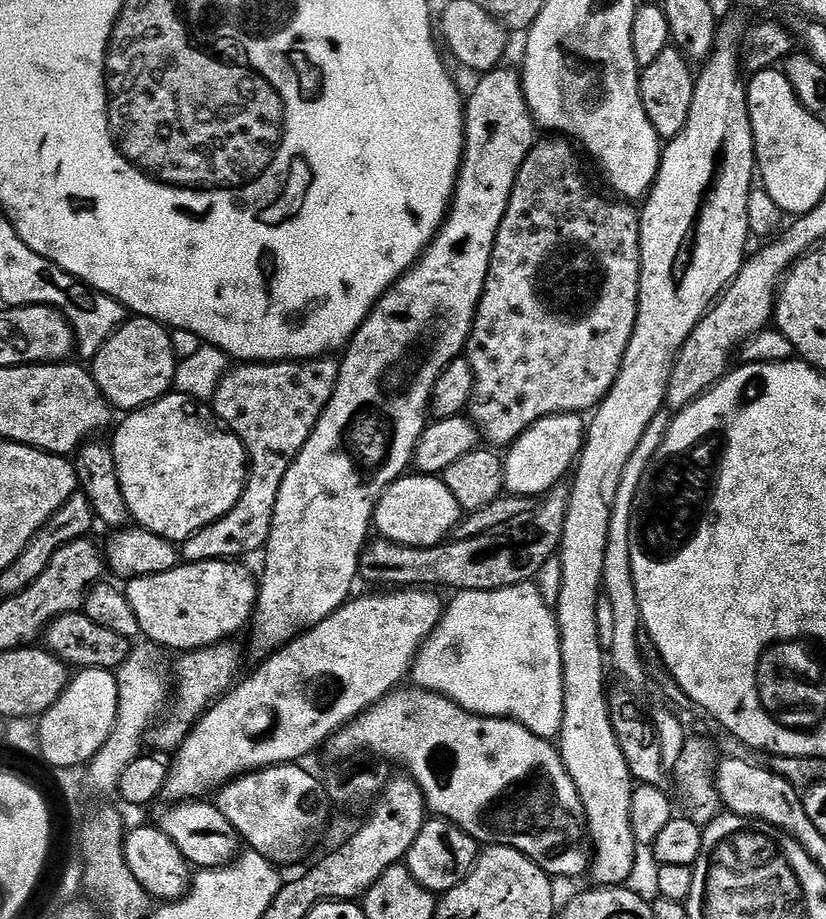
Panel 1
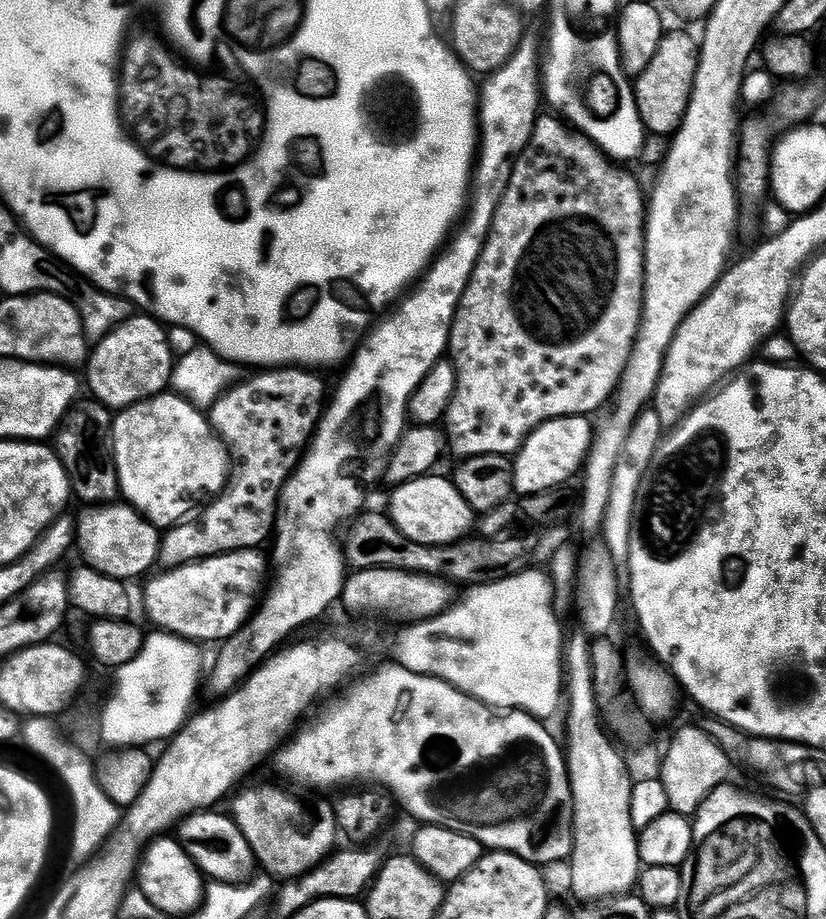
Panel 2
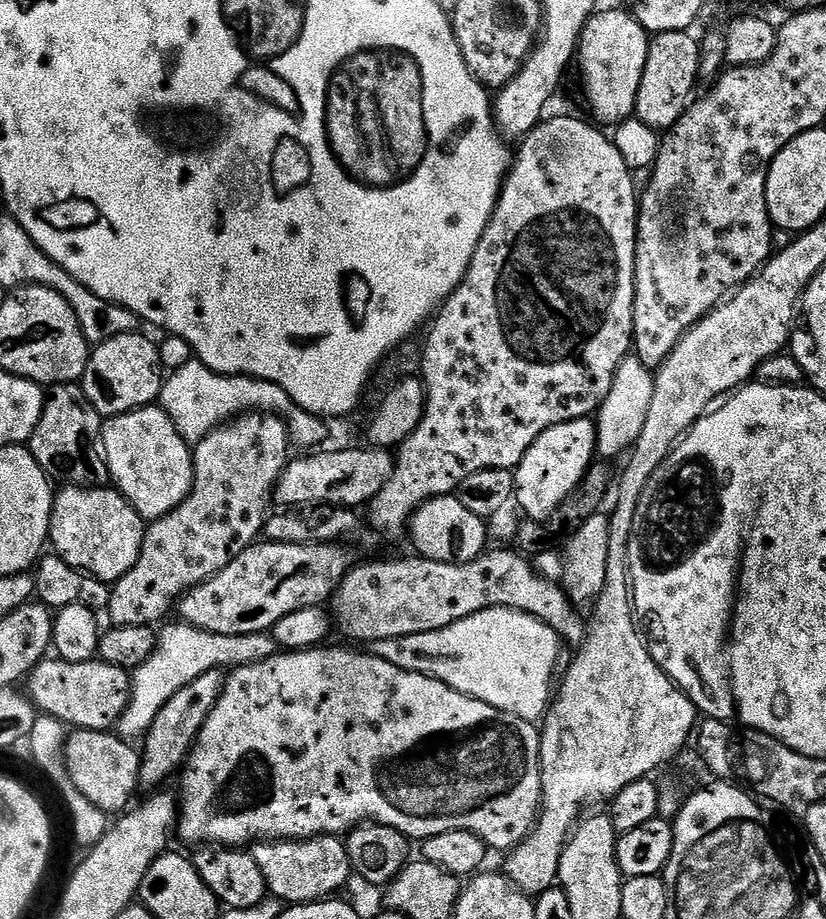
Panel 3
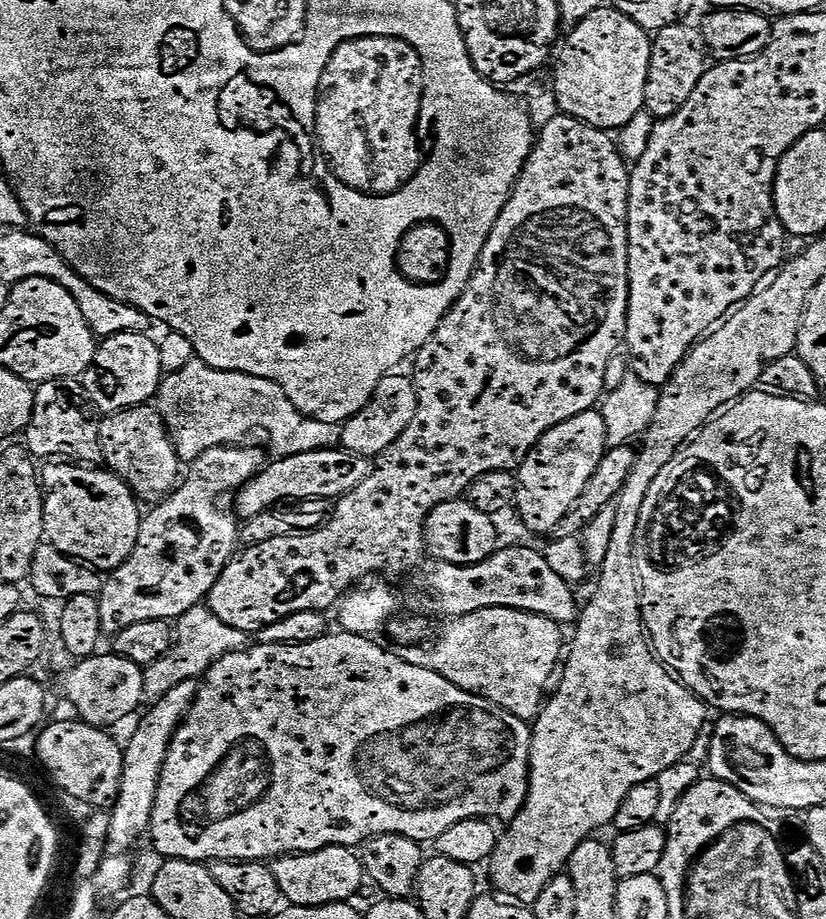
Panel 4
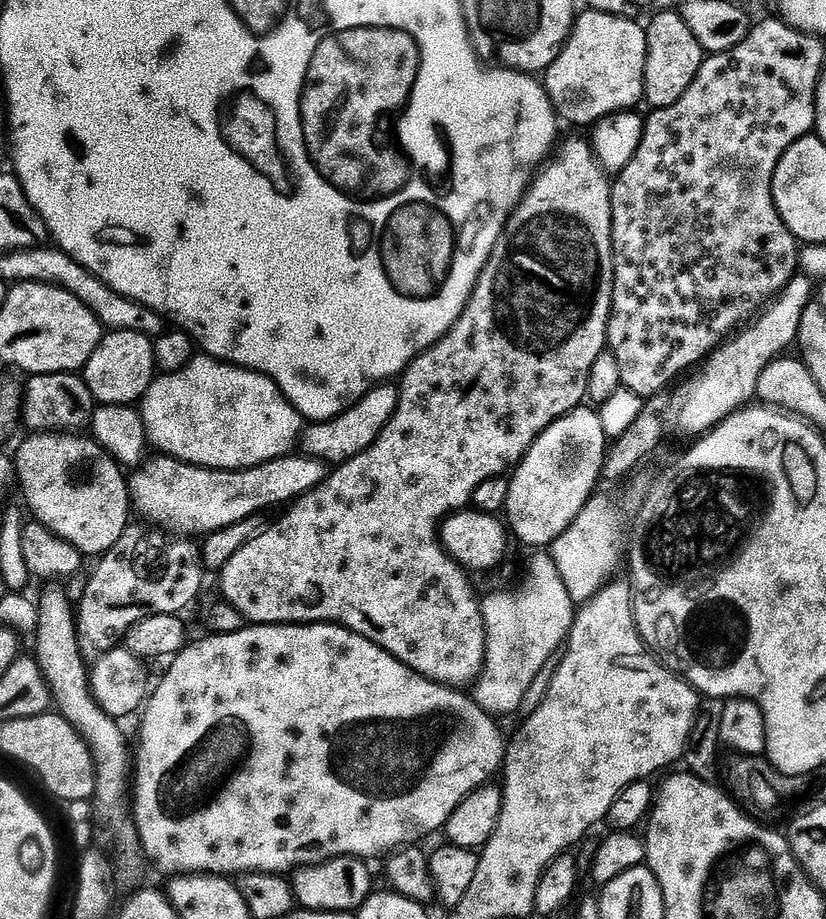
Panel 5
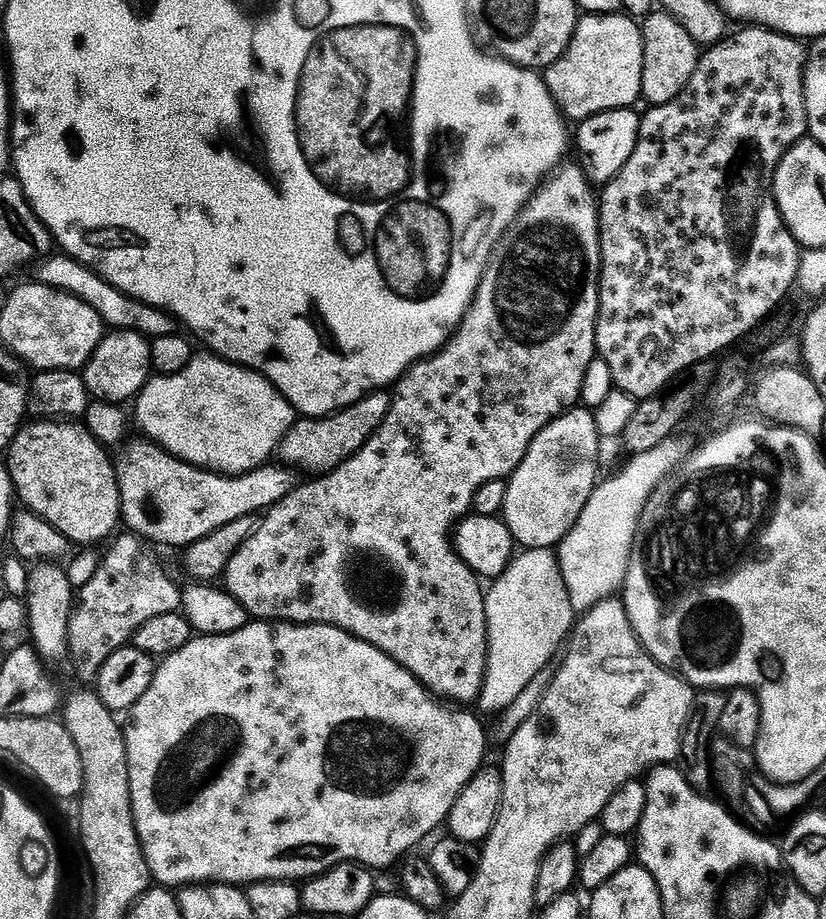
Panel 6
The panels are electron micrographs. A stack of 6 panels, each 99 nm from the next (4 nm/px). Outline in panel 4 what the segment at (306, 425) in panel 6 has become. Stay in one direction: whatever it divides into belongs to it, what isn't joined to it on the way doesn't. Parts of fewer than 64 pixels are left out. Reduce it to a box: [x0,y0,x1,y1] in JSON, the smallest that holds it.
[338,374,418,458]

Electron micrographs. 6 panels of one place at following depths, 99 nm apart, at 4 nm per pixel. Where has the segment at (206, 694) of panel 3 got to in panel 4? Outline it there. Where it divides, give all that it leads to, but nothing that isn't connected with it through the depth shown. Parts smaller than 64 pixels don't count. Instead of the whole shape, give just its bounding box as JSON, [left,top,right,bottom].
[109,680,198,877]

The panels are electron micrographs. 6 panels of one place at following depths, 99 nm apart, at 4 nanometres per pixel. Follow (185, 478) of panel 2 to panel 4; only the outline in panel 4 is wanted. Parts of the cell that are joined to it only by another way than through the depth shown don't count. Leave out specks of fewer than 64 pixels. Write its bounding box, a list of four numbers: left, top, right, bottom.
[100,406,182,501]

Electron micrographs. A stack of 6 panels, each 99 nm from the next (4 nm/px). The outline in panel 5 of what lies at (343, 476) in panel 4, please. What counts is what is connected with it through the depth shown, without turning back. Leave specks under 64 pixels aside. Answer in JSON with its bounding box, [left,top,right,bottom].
[130,454,330,533]

